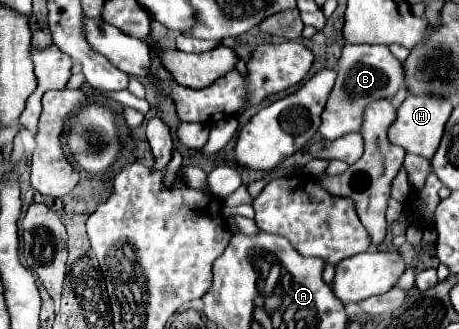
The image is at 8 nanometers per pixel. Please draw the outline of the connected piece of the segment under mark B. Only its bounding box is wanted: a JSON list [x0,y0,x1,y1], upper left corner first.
[318,44,404,140]

